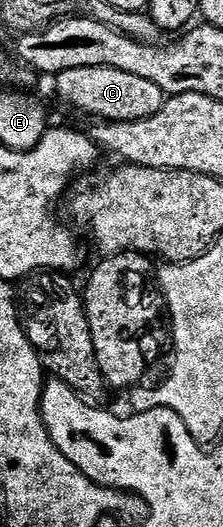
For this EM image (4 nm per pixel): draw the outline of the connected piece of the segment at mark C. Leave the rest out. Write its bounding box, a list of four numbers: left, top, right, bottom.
[58,67,164,121]

